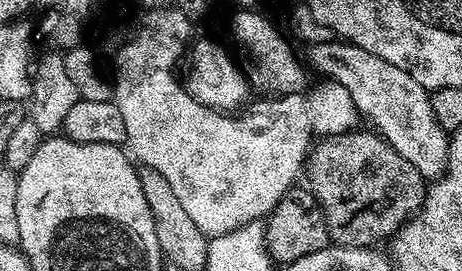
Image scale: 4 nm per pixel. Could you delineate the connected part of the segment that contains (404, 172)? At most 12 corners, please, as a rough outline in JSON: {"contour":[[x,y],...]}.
{"contour":[[374,131],[320,139],[309,191],[341,248],[419,211],[423,175]]}

